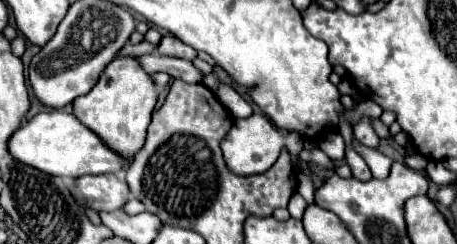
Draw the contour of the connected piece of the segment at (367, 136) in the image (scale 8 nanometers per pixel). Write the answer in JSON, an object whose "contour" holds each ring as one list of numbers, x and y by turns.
{"contour":[[361,119,355,127,353,127,353,133,355,133,355,139,365,145,365,147,371,147,371,149,377,149,379,147,379,137,375,135,373,127,371,127,371,119]]}

